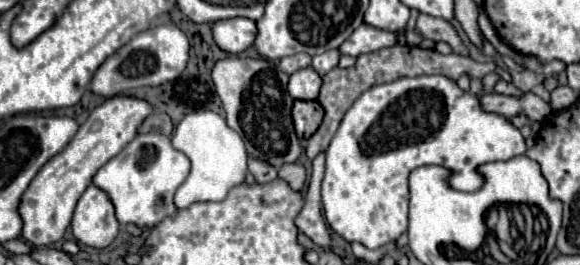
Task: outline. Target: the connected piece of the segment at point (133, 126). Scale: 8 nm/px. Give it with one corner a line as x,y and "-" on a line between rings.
113,97
105,101
103,105
95,107
87,121
79,127
77,135
69,141
69,145
57,153
41,171
35,175
35,179
29,183
25,195
19,203
19,215
23,221
21,237
31,243
33,247
47,247
51,243
57,243
67,225
71,223
73,209
83,195
83,191
91,185
91,177
99,167
103,167
111,157
115,157
139,131
141,123
153,113
153,105
139,97

